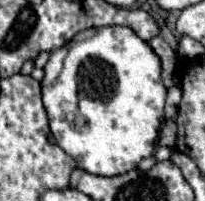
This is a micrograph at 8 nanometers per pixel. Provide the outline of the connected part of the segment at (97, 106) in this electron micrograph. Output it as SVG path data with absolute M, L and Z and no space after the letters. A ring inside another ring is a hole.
M127 26L91 28L77 34L63 48L53 50L49 62L45 64L41 94L49 118L49 128L57 138L57 144L77 162L81 170L97 176L117 176L135 170L143 158L155 152L159 126L163 122L167 88L163 86L161 80L159 56L131 28ZM49 64L61 64L61 70L55 74L55 78L51 78L47 72Z

